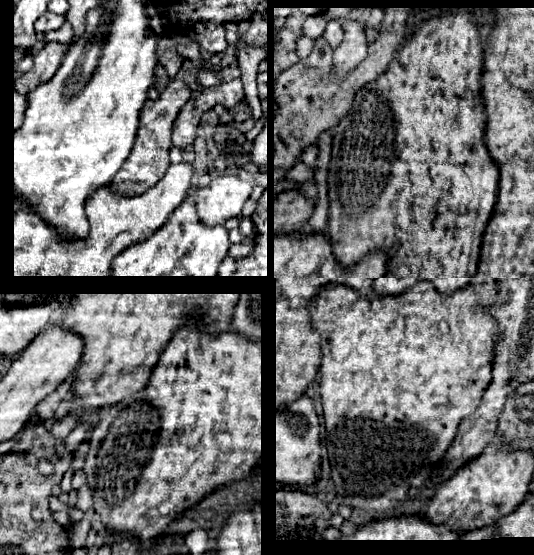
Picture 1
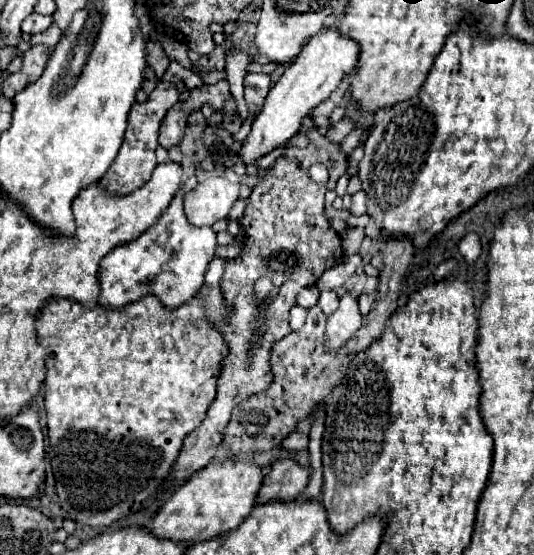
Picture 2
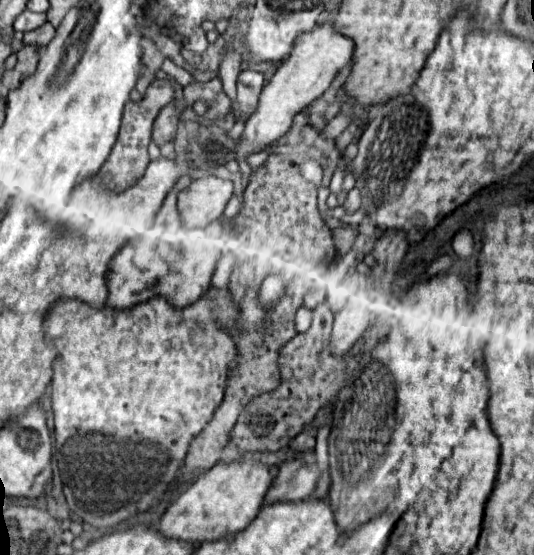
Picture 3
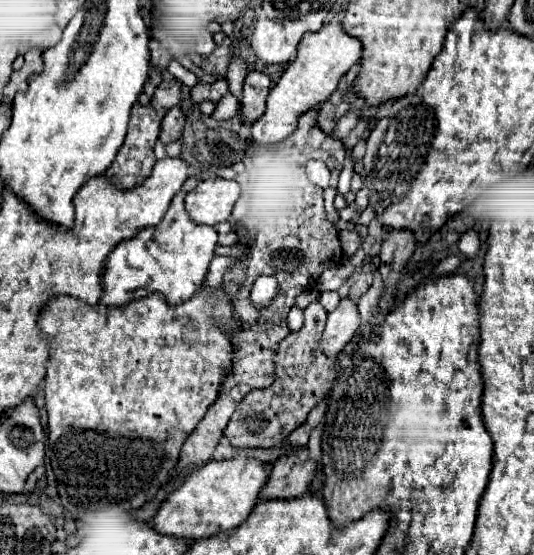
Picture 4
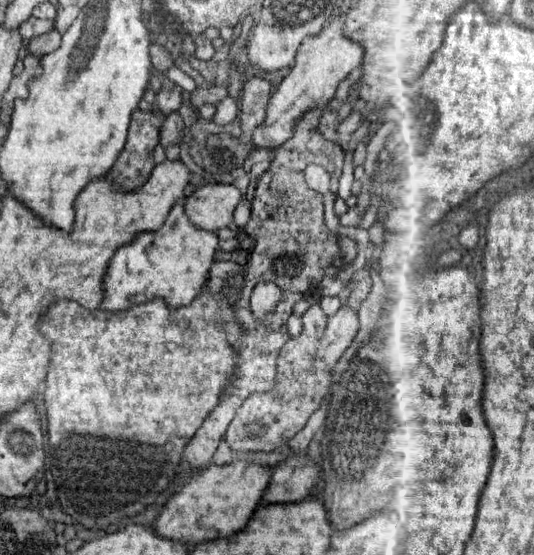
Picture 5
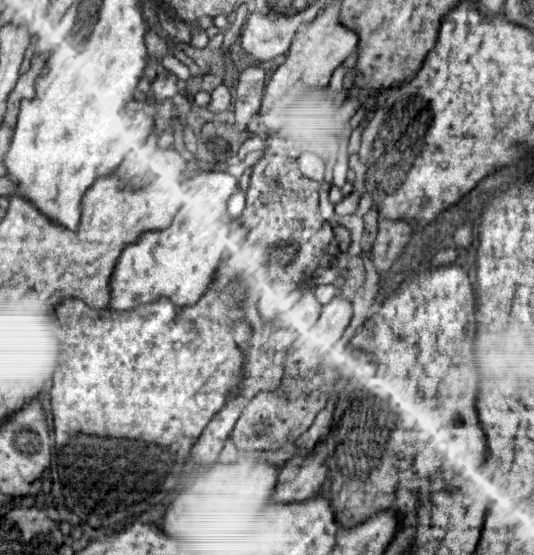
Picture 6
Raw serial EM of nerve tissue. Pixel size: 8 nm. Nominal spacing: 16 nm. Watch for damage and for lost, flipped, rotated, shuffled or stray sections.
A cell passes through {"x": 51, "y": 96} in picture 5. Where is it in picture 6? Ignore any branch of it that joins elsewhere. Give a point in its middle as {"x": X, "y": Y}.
{"x": 80, "y": 126}

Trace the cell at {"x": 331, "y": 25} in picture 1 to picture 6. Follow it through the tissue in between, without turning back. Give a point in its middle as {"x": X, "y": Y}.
{"x": 325, "y": 293}

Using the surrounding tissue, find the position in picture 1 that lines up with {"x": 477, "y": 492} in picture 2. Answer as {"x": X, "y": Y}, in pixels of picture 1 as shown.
{"x": 483, "y": 222}

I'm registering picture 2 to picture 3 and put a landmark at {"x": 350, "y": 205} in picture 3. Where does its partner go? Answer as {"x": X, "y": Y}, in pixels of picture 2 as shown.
{"x": 357, "y": 207}

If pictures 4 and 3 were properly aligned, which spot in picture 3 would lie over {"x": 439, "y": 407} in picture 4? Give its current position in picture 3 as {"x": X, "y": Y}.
{"x": 446, "y": 409}

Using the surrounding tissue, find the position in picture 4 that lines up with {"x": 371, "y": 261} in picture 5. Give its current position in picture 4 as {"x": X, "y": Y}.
{"x": 371, "y": 255}

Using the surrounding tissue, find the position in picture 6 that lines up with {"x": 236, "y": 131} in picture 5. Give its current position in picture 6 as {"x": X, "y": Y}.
{"x": 230, "y": 119}

